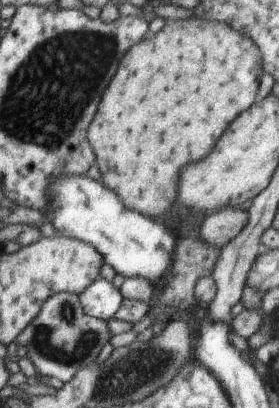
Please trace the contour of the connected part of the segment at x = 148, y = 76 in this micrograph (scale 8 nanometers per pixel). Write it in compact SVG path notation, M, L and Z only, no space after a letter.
M186 18L182 20L169 20L164 27L155 34L148 35L144 39L144 42L132 46L128 50L128 54L124 54L112 82L108 84L104 96L102 96L102 102L98 106L98 112L88 128L88 142L92 146L92 150L96 152L96 160L98 160L98 168L100 168L100 174L102 174L102 182L106 188L112 188L120 198L122 202L132 208L132 210L138 210L140 214L144 216L162 216L166 214L172 204L176 202L176 196L178 196L178 178L180 178L180 170L190 164L190 162L198 162L202 158L206 158L214 144L218 142L218 138L224 134L224 130L228 128L228 124L240 114L244 112L246 108L250 108L254 104L258 86L260 86L260 78L263 75L263 62L260 48L256 46L254 40L246 34L240 34L240 32L234 30L230 25L214 20L205 20L195 18Z

